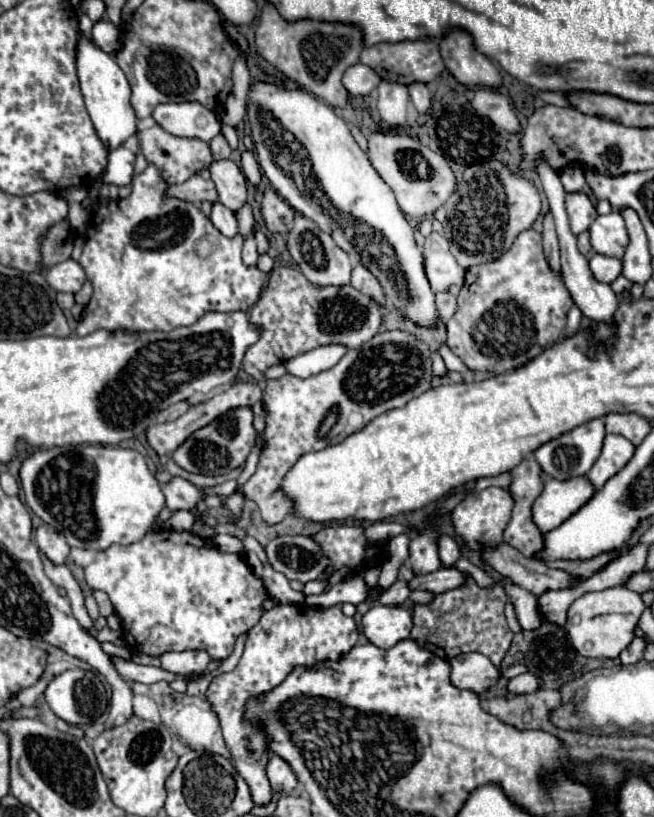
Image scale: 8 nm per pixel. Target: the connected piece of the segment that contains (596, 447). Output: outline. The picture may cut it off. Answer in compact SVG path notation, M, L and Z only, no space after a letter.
M592 419L576 429L572 429L570 433L564 433L560 435L558 439L554 441L548 441L544 443L542 447L536 449L536 461L540 463L542 471L546 475L552 475L554 479L572 479L572 477L584 477L590 467L594 465L594 461L598 459L600 451L602 451L602 441L604 441L604 421L602 419Z

